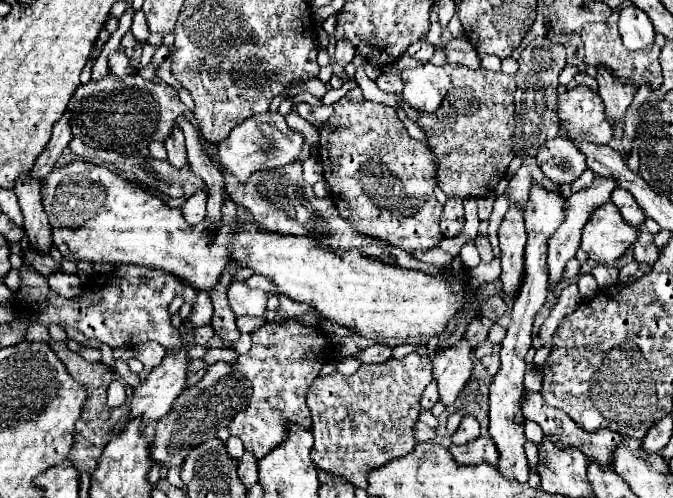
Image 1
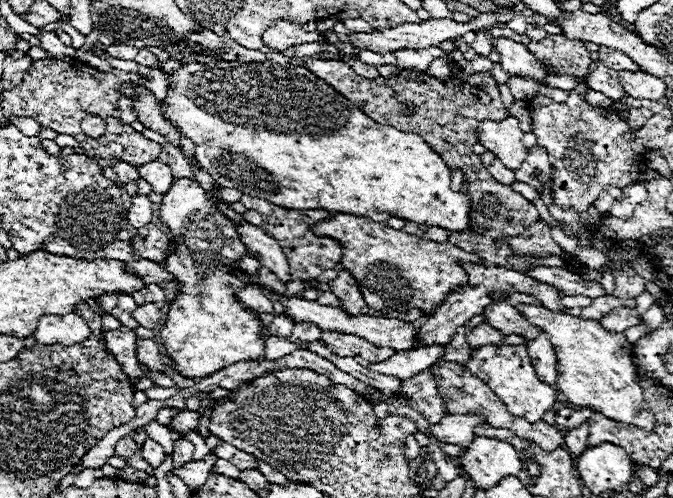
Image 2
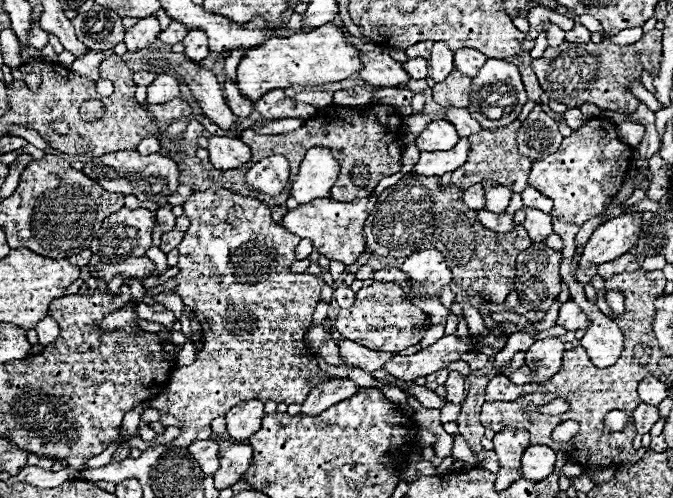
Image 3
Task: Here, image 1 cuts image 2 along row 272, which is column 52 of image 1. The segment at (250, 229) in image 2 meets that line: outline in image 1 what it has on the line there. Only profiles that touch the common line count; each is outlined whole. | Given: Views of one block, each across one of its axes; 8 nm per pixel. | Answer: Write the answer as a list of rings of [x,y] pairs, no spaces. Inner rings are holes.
[[[56,272],[56,274],[50,274],[50,276],[48,276],[48,284],[50,284],[50,288],[52,288],[54,292],[58,292],[58,294],[64,296],[64,298],[70,298],[70,300],[80,298],[82,282],[80,282],[78,276]]]

